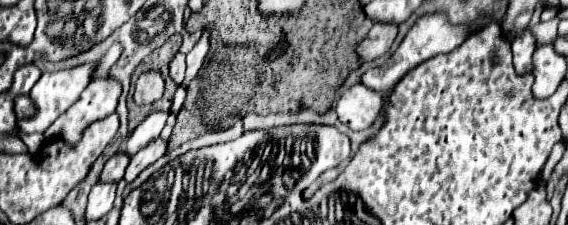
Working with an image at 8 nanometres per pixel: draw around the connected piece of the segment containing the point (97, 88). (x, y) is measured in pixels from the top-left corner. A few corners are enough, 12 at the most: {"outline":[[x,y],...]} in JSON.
{"outline":[[90,81],[78,103],[44,133],[70,145],[116,111],[122,85]]}

